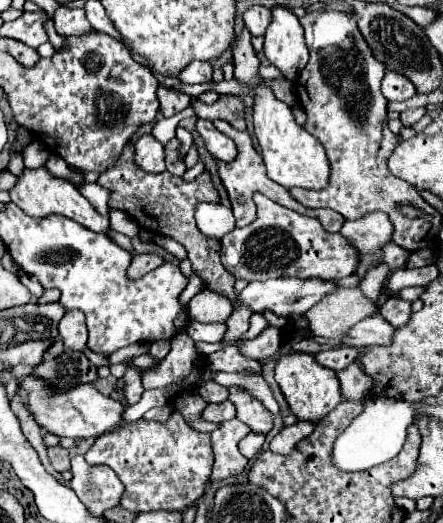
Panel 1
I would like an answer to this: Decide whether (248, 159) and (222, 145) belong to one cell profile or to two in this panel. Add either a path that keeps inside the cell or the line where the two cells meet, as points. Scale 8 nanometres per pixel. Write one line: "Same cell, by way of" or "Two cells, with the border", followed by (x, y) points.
Two cells, with the border (212, 121), (212, 123), (223, 134), (230, 136), (235, 141), (238, 150), (238, 154), (234, 162), (228, 163), (217, 160)

